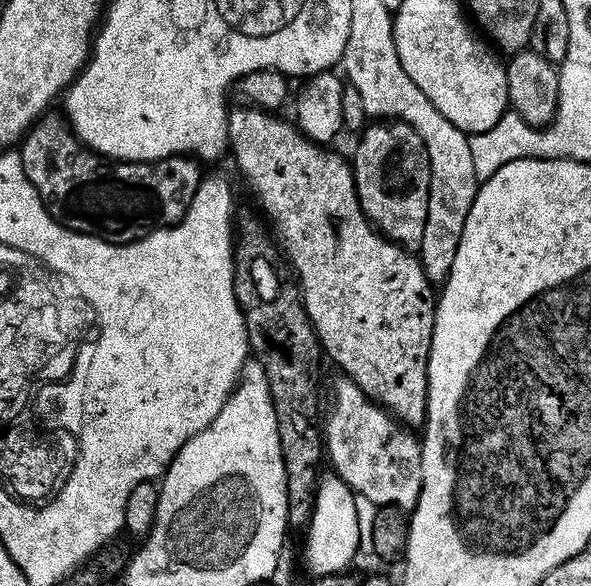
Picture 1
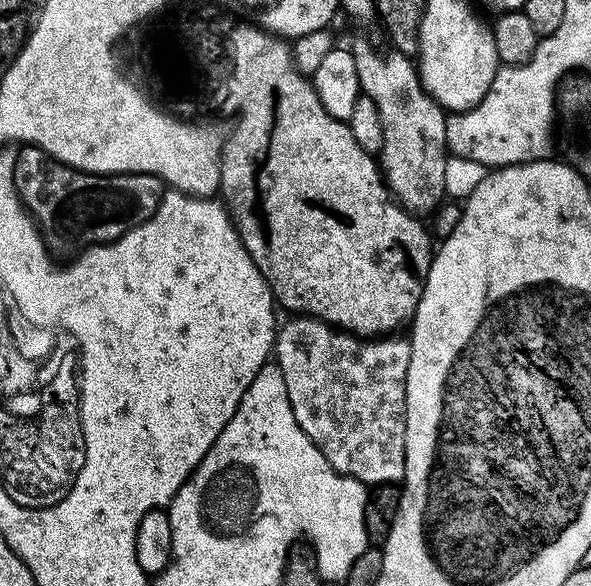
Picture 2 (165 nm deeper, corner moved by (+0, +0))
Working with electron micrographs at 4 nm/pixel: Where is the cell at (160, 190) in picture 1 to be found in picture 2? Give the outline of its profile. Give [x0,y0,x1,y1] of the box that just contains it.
[14,146,166,253]

